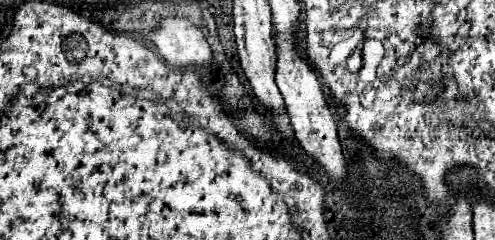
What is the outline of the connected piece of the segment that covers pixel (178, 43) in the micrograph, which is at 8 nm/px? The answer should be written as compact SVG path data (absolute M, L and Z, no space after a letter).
M180 17L160 19L150 39L156 45L158 53L170 65L176 65L176 67L204 65L204 63L210 63L212 59L206 37L188 19L180 19Z

